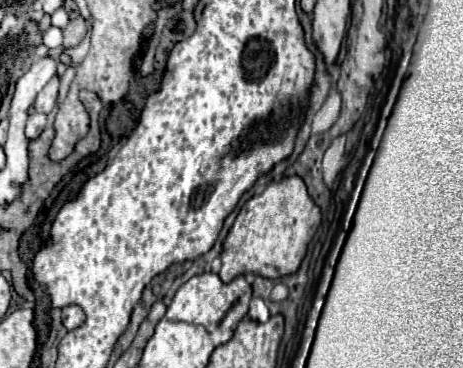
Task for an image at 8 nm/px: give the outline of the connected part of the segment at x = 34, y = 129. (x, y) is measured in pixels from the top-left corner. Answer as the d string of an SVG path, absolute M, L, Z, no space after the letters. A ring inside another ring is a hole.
M33 113L33 115L29 117L29 121L27 121L25 137L27 137L29 141L37 139L37 137L41 135L41 131L45 129L45 121L47 121L47 115L43 115L43 113Z

